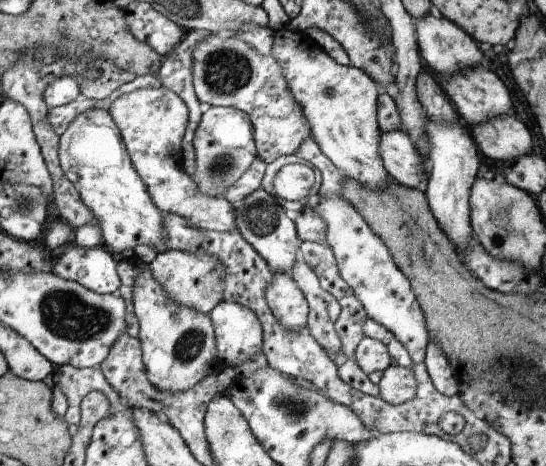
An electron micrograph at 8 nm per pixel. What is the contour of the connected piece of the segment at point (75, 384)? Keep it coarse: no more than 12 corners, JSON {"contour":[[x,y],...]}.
{"contour":[[55,367],[68,402],[64,418],[78,426],[81,401],[93,391],[120,410],[120,393],[101,368]]}

